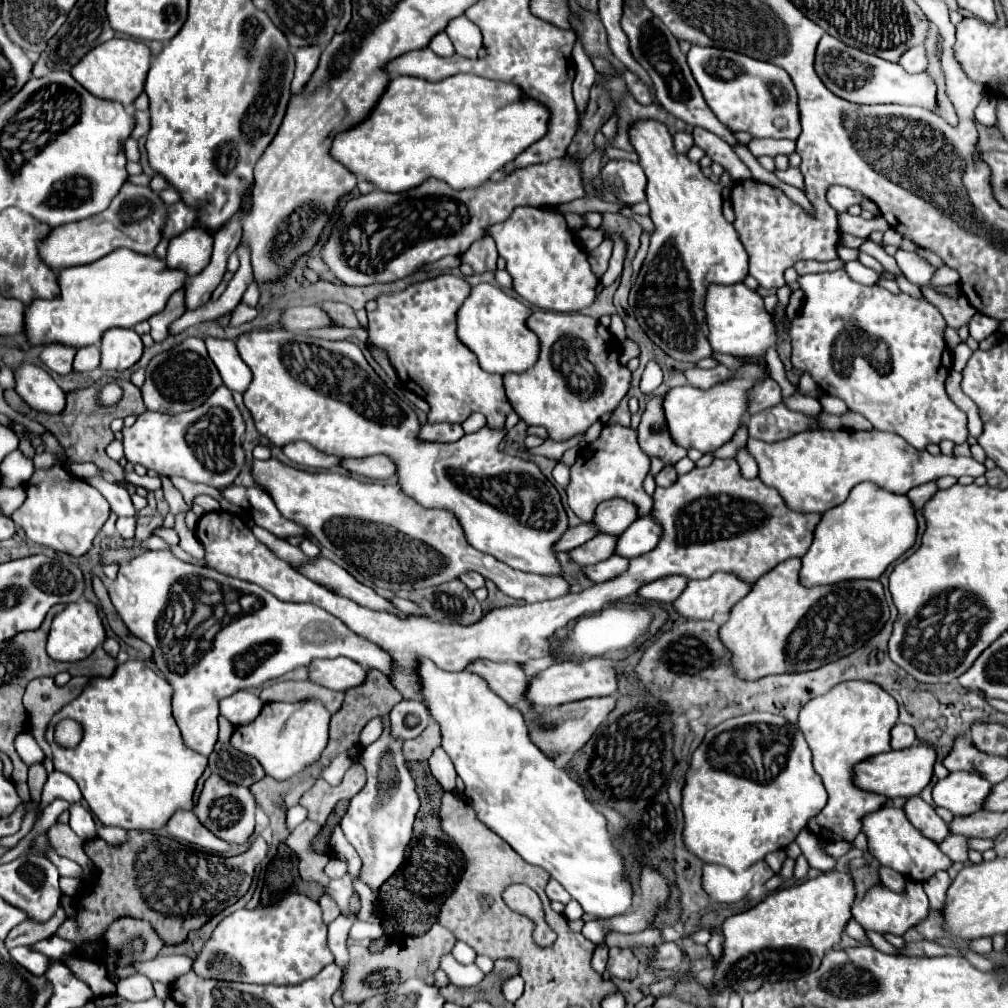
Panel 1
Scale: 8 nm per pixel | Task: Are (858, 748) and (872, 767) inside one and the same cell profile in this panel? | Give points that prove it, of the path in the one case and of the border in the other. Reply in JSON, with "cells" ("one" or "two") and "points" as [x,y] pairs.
{"cells":"two","points":[[888,799],[886,796],[876,792],[869,792],[859,788],[853,781],[853,774],[855,766],[863,762],[863,760],[891,751],[892,749]]}

